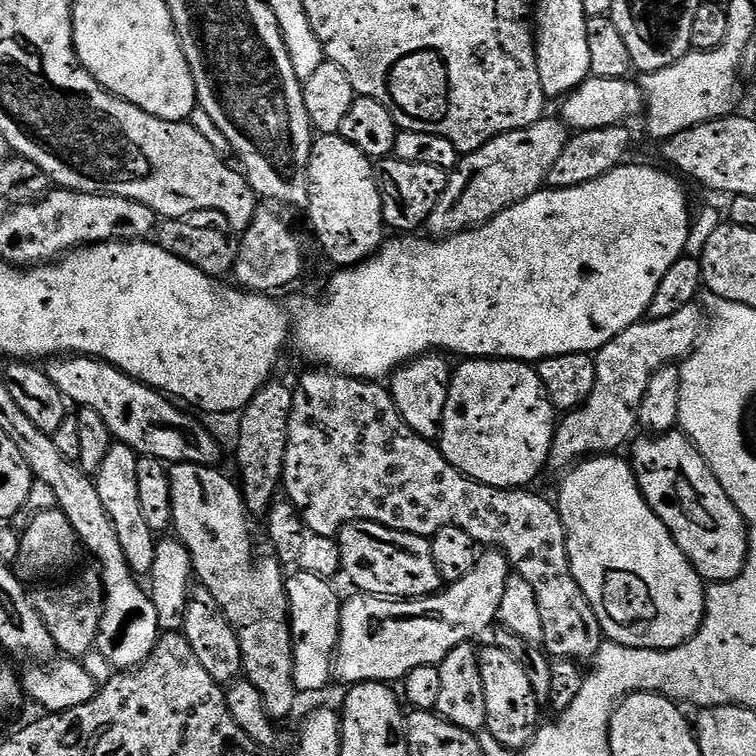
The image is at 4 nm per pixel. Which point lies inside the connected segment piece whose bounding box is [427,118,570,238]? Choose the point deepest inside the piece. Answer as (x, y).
(514, 166)

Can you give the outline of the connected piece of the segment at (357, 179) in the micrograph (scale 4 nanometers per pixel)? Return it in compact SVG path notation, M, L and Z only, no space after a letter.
M339 134L335 136L317 135L312 141L310 166L308 167L308 220L316 231L316 240L324 247L324 252L336 263L337 269L350 268L369 260L380 245L385 243L386 225L382 214L382 198L376 181L373 161L354 142L346 142Z

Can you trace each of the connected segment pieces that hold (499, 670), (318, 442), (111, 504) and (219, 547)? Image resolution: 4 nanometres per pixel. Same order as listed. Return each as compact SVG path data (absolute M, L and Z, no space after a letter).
M489 646L481 647L480 669L482 670L482 690L486 694L486 731L502 746L513 750L525 748L536 736L536 729L541 727L540 708L542 702L530 686L526 670L506 650Z
M320 366L315 370L308 370L300 381L295 381L292 389L292 409L290 410L290 430L288 431L288 441L286 442L286 458L284 459L284 479L282 488L287 499L291 501L300 512L304 520L304 527L313 531L314 534L335 537L344 525L354 522L355 520L369 520L375 524L381 524L394 530L409 532L415 536L435 536L438 530L443 528L457 528L466 530L470 538L474 538L477 545L491 546L493 549L504 553L508 558L508 563L512 565L515 575L526 578L530 586L534 586L534 598L538 598L538 610L542 614L542 647L549 657L567 658L577 662L592 662L599 654L599 650L605 642L605 634L602 626L598 622L598 614L594 614L594 606L582 594L582 586L578 586L578 578L574 578L574 570L570 566L568 557L568 531L564 528L564 523L560 517L559 507L552 504L544 496L535 496L532 490L521 490L519 488L495 488L479 484L477 480L472 480L468 476L463 476L450 461L443 456L439 447L433 441L424 440L402 418L398 406L394 402L391 391L383 383L373 382L370 380L355 380L352 376L343 376L341 372L333 372L327 367Z
M113 443L110 454L106 454L106 459L97 470L94 479L98 498L102 498L102 506L106 506L106 514L110 514L110 522L114 522L114 531L118 534L118 543L122 545L122 554L126 554L126 562L137 577L147 577L154 566L158 536L150 530L150 525L142 515L142 506L138 503L136 451L125 444Z
M173 464L169 467L168 481L170 482L170 502L172 503L172 528L174 529L175 539L179 540L183 544L184 549L190 554L195 579L206 590L210 590L210 594L214 594L214 598L218 601L218 606L222 606L222 614L226 614L230 626L234 626L234 630L238 634L238 642L242 646L243 675L256 687L258 694L262 694L264 711L273 718L281 718L280 716L291 714L292 707L295 706L296 699L298 699L296 683L294 682L294 650L292 649L292 627L290 626L290 618L288 617L286 572L280 561L272 554L268 554L265 560L260 560L256 564L255 558L252 557L252 528L248 525L250 513L244 504L244 495L240 492L237 481L233 477L231 480L230 477L223 476L219 472L220 470L219 467L206 464Z

